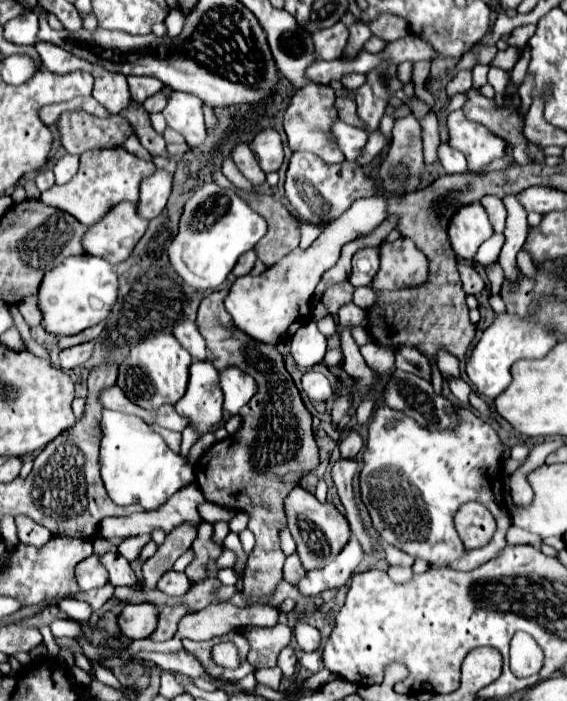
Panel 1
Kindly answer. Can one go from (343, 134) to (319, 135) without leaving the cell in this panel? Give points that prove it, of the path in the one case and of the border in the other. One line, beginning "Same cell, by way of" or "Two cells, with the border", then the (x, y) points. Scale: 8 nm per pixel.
Two cells, with the border (338, 118), (334, 119), (331, 122), (330, 130), (333, 135), (333, 142), (337, 143), (337, 146), (340, 148), (341, 154), (344, 154), (345, 160)

